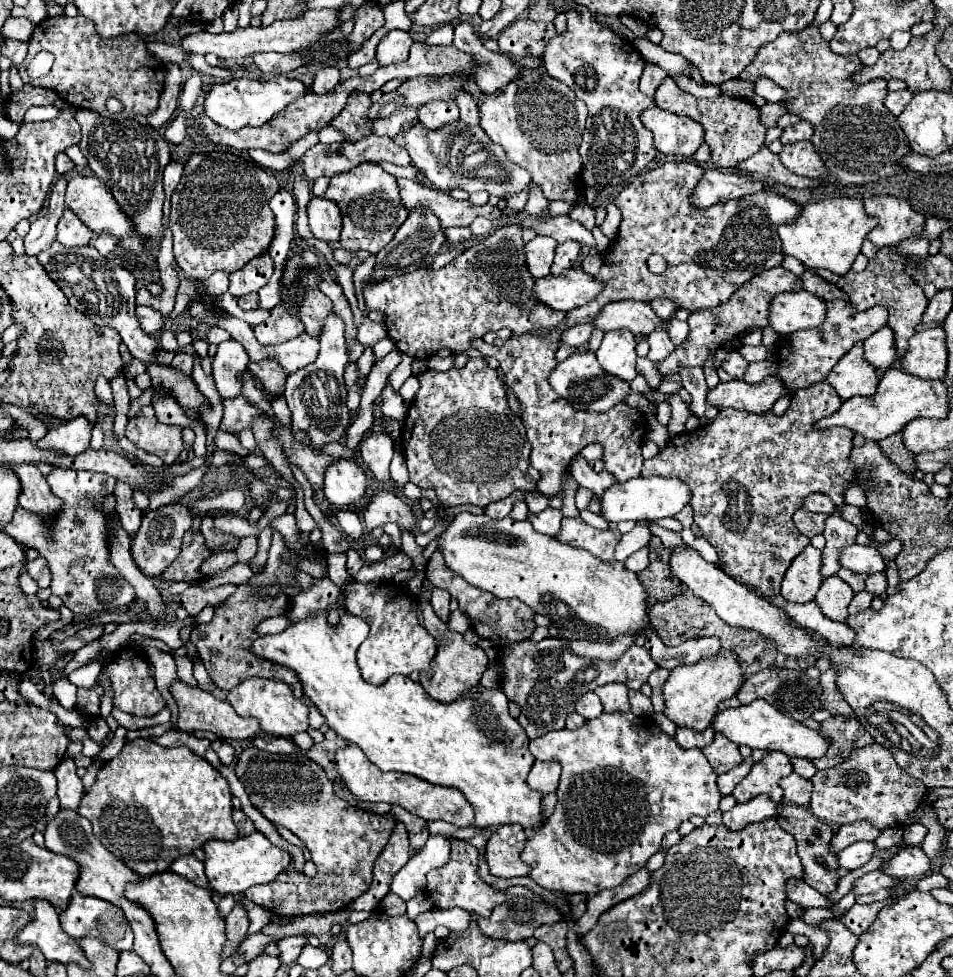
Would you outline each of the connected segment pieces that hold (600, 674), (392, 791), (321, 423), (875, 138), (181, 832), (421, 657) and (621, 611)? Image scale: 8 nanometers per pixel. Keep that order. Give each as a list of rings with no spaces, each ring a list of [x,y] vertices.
[[[547,637],[541,643],[519,641],[507,645],[499,651],[499,663],[505,665],[505,679],[501,681],[503,693],[509,701],[521,707],[519,723],[531,739],[537,739],[551,729],[563,729],[565,717],[575,711],[575,703],[581,695],[595,691],[607,683],[623,683],[629,689],[639,689],[651,671],[657,669],[657,663],[651,659],[645,647],[635,645],[625,653],[625,657],[605,663],[605,661],[585,661],[585,657],[573,657],[565,643],[555,637]]]
[[[349,745],[345,749],[339,749],[335,755],[337,761],[337,773],[343,779],[343,783],[347,785],[347,789],[363,799],[363,801],[385,801],[385,803],[397,803],[403,809],[407,809],[409,813],[427,819],[427,821],[435,821],[435,819],[443,819],[447,823],[465,827],[465,825],[473,825],[475,819],[475,809],[473,805],[467,801],[467,797],[455,789],[455,787],[443,787],[443,785],[433,785],[429,781],[421,781],[419,777],[413,775],[405,775],[405,773],[397,773],[397,771],[381,771],[377,769],[377,765],[373,765],[367,755],[357,749],[355,745]]]
[[[337,315],[329,317],[319,337],[321,349],[317,359],[311,365],[291,373],[287,377],[287,387],[283,393],[291,409],[291,431],[305,433],[309,437],[307,447],[319,453],[327,443],[343,441],[347,437],[347,427],[351,425],[351,413],[347,407],[347,389],[343,381],[343,369],[345,369],[345,363],[349,361],[349,355],[345,349],[343,335],[345,335],[343,321]]]
[[[809,25],[799,33],[781,33],[773,45],[761,47],[753,63],[739,75],[745,81],[767,77],[789,91],[785,97],[789,113],[813,125],[815,149],[829,171],[825,183],[837,187],[865,185],[897,175],[905,171],[901,159],[911,153],[897,117],[885,107],[885,95],[889,93],[887,81],[877,79],[855,85],[851,75],[859,67],[861,61],[857,55],[833,53],[829,43],[821,39],[819,29]]]
[[[135,739],[123,747],[123,751],[105,763],[99,771],[95,785],[83,797],[79,805],[79,813],[87,817],[93,825],[95,837],[115,853],[129,869],[133,869],[141,877],[149,877],[153,873],[163,873],[169,865],[183,855],[191,855],[195,849],[203,847],[211,839],[233,841],[237,839],[237,829],[231,819],[231,789],[229,783],[221,777],[217,769],[213,769],[207,761],[201,761],[195,753],[185,747],[161,747],[149,739]]]
[[[331,553],[327,557],[329,579],[335,581],[345,593],[345,607],[353,613],[359,613],[361,619],[369,625],[369,637],[357,649],[357,665],[367,683],[383,685],[391,675],[411,675],[413,671],[429,669],[437,653],[435,639],[421,627],[417,619],[417,597],[409,593],[403,585],[387,583],[357,583],[349,579],[345,553]]]
[[[459,513],[445,533],[437,537],[437,549],[441,551],[445,565],[465,577],[473,587],[493,593],[495,597],[517,597],[529,605],[535,613],[549,617],[549,621],[559,629],[565,639],[589,639],[589,641],[609,641],[619,633],[643,633],[643,627],[649,623],[647,615],[647,593],[637,581],[637,575],[621,561],[603,563],[595,559],[589,551],[569,547],[555,537],[541,535],[529,525],[529,521],[515,521],[511,517],[491,519],[485,515]]]

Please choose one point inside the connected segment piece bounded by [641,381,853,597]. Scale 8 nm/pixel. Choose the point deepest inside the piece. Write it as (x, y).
(748, 473)

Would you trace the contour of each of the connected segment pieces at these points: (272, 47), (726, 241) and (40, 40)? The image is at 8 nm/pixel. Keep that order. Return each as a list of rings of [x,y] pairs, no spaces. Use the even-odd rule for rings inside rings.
[[[309,9],[303,15],[295,17],[295,19],[283,19],[283,21],[275,21],[271,25],[259,25],[259,27],[237,27],[231,33],[207,33],[207,31],[199,31],[193,35],[187,35],[183,39],[183,49],[189,53],[213,53],[221,59],[247,59],[249,55],[261,53],[261,51],[277,51],[277,53],[293,53],[293,51],[301,51],[305,45],[313,45],[313,41],[319,39],[321,33],[333,29],[335,25],[335,17],[337,17],[339,9]]]
[[[691,161],[663,163],[657,169],[637,175],[633,183],[617,195],[615,205],[623,221],[601,271],[595,275],[605,281],[605,289],[585,307],[569,311],[567,327],[591,323],[589,317],[593,317],[601,305],[621,299],[653,301],[657,297],[667,297],[687,311],[711,309],[725,303],[733,295],[733,289],[739,289],[757,273],[781,265],[785,255],[781,251],[777,227],[793,223],[801,213],[801,205],[763,189],[709,209],[693,209],[693,205],[689,205],[689,189],[697,185],[701,173],[703,167]],[[651,253],[659,253],[667,261],[667,269],[661,275],[651,273],[647,267],[647,257]],[[731,277],[733,287],[723,287]]]
[[[59,15],[59,17],[43,19],[31,35],[29,53],[27,53],[25,61],[17,69],[25,83],[29,83],[33,87],[53,89],[67,103],[71,103],[79,109],[87,107],[87,109],[91,109],[103,117],[111,117],[111,119],[135,119],[137,115],[147,117],[149,113],[153,113],[157,109],[159,93],[163,89],[163,79],[165,79],[163,63],[159,63],[151,53],[147,53],[145,41],[139,35],[127,33],[127,35],[119,35],[113,39],[101,39],[97,35],[93,23],[89,23],[89,19],[85,19],[81,15],[77,15],[77,17]],[[39,51],[53,53],[55,63],[45,77],[31,79],[27,75],[27,63]],[[109,97],[115,97],[125,105],[123,113],[113,115],[107,111],[105,103]]]

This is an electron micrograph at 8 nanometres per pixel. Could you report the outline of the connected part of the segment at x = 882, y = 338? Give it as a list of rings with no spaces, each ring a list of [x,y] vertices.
[[[887,325],[865,339],[865,357],[877,369],[889,369],[897,361],[895,335]]]

